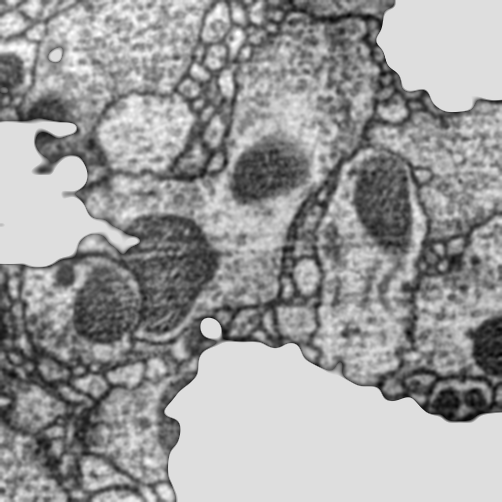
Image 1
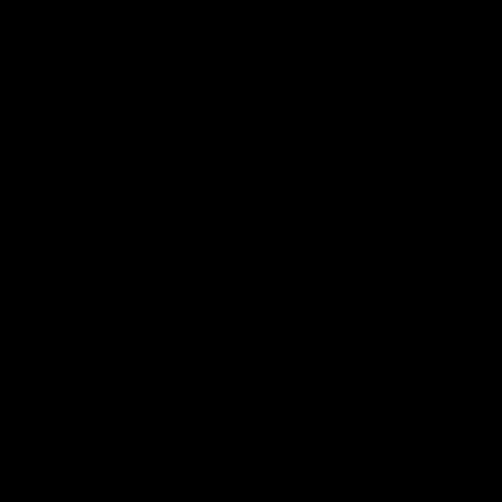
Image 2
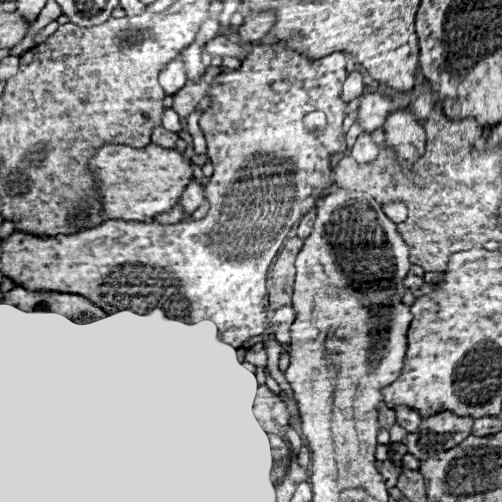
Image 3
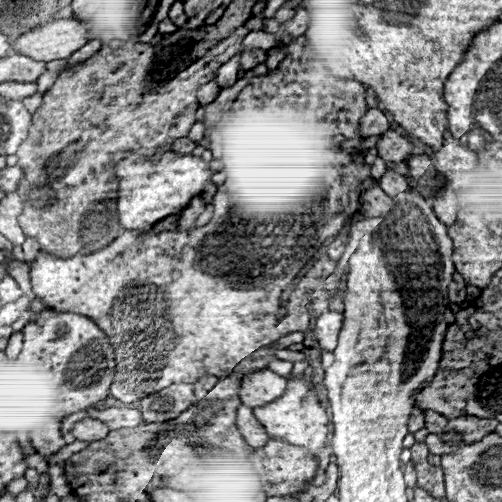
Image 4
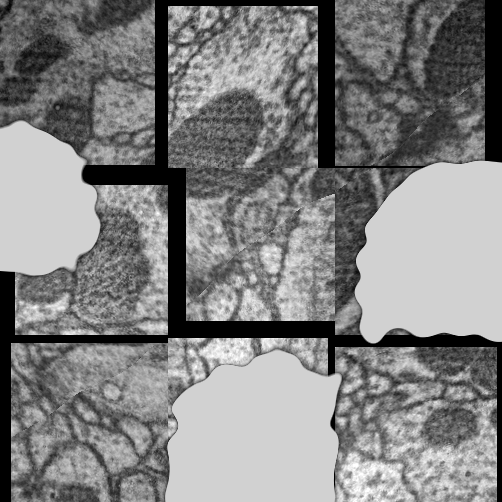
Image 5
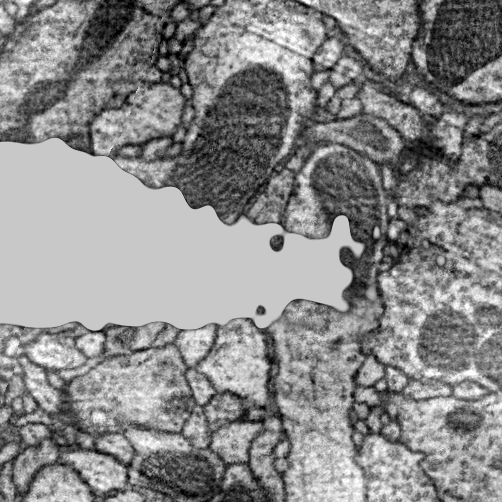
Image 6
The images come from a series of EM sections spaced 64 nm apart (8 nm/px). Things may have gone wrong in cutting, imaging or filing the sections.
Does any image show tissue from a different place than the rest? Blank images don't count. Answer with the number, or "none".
none

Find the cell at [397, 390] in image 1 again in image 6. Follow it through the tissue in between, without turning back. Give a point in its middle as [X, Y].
[372, 370]

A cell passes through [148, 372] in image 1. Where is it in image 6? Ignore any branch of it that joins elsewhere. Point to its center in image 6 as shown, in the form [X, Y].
[93, 343]

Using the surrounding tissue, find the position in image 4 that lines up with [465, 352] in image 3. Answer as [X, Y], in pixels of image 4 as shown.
[492, 367]

